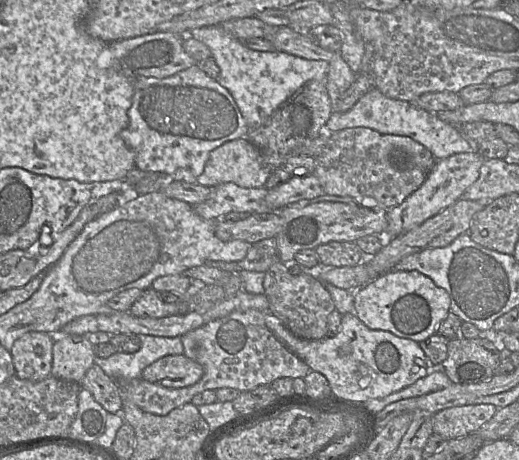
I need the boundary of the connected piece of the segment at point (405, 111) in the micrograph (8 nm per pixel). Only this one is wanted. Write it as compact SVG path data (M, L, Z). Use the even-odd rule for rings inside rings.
M376 87L363 95L349 111L333 111L326 123L328 132L355 127L367 127L382 134L410 137L426 147L436 160L475 150L474 142L463 137L458 126L441 120L437 114L416 106L412 101L389 98Z

